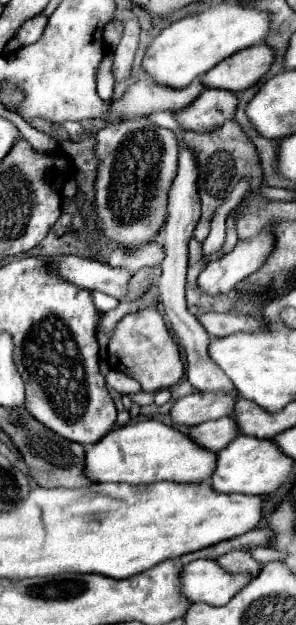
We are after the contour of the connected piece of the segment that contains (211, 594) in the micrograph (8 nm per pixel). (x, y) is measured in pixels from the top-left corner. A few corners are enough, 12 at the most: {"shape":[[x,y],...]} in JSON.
{"shape":[[214,560],[180,570],[180,594],[224,606],[250,582]]}

